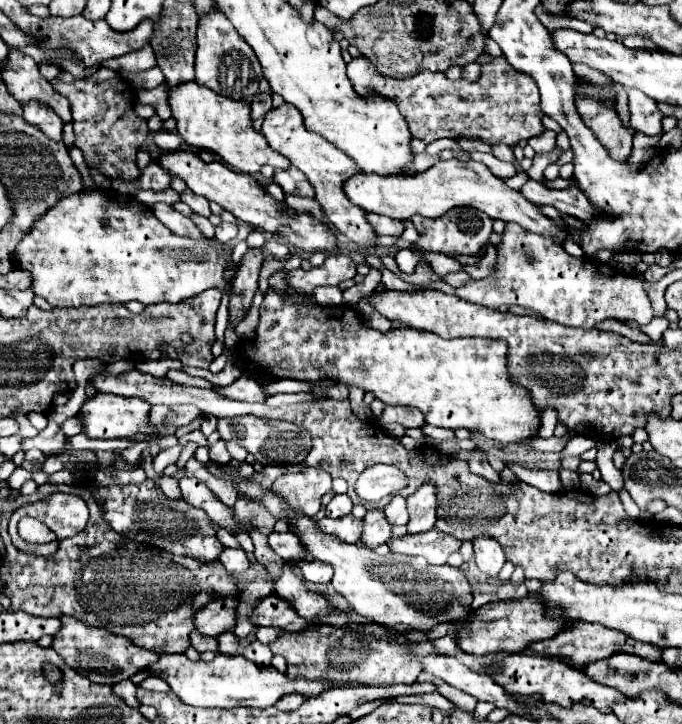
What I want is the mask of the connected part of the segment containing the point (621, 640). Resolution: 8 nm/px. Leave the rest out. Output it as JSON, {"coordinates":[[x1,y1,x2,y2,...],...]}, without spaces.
{"coordinates":[[576,621,574,627,568,627,568,629,560,631,552,639,538,641,538,643,530,645,530,649,534,653,542,653,542,655,548,655,548,657,568,659,572,663,572,667,582,667,584,663,606,659,606,657,610,657,614,653,630,653,630,655,638,655,638,657,644,657,644,659,662,661,662,647,656,647,652,643,640,643,640,641,624,635,622,631,600,627,598,623,584,623,584,621]]}

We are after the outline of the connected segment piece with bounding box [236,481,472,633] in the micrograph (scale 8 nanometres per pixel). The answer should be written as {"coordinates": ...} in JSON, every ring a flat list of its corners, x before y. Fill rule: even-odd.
{"coordinates":[[238,481,240,493,266,503,268,511,290,525,296,525,296,535,306,545,306,549,324,563,334,567,332,585,336,593,344,595,352,609,376,623,384,623,396,631,432,631,440,623,448,623,452,629,462,629,470,623,472,615,472,589,466,575,460,569,448,565,430,565,422,557,408,557,398,553,378,555,366,547,340,543,332,535,324,535,316,529,316,521,310,517,286,517,282,511,282,499,276,493,266,493,256,483]]}

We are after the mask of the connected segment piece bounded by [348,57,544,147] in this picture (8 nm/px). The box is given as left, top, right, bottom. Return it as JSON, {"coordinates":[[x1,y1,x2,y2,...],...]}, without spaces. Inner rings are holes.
{"coordinates":[[366,57,348,63,348,77,358,93,372,89,394,99,408,121,412,135,424,143,442,137,480,137,488,145,506,143,512,147,518,141,536,137,544,131,544,113,540,109,540,91,536,83,532,83,528,75,512,71,504,57,496,57,482,65,480,79,474,83,464,79,450,80,443,73,432,71,422,71,405,79,390,79,382,77]]}

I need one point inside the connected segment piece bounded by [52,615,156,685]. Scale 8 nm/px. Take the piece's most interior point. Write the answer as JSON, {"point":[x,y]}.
{"point":[105,657]}

